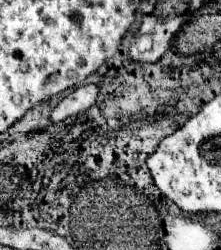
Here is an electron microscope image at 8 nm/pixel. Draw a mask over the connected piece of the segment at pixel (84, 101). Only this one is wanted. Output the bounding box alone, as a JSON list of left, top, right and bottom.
[52,85,100,123]

